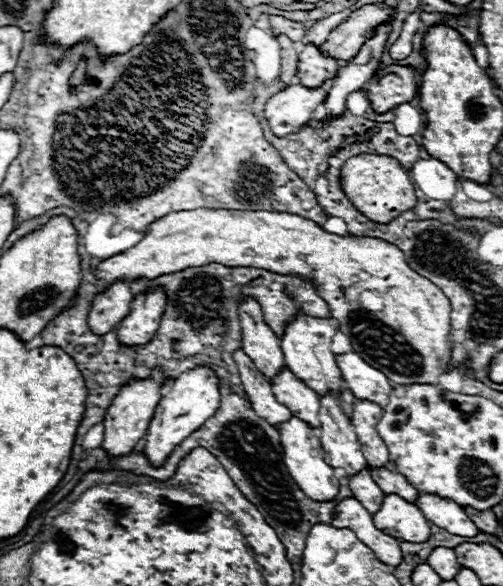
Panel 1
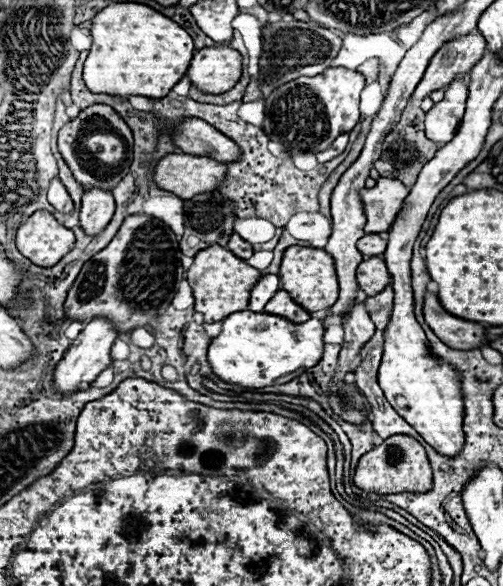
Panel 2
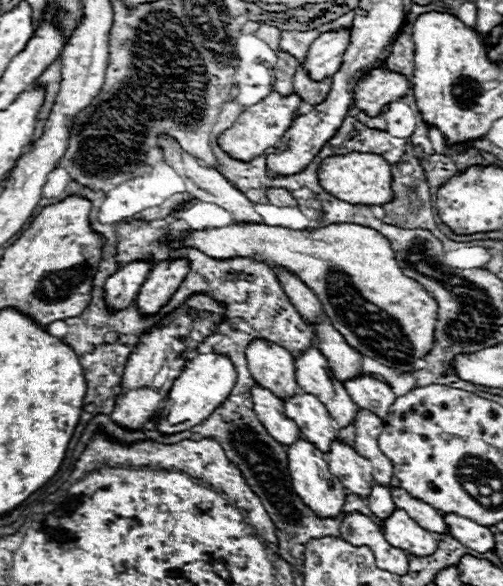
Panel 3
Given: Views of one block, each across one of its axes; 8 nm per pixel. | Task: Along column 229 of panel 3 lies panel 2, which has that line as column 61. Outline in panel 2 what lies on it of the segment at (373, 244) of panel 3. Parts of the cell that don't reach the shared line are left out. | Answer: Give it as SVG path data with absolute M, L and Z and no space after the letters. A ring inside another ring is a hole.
M36 210L16 232L18 250L38 266L54 266L72 250L74 234L46 210Z

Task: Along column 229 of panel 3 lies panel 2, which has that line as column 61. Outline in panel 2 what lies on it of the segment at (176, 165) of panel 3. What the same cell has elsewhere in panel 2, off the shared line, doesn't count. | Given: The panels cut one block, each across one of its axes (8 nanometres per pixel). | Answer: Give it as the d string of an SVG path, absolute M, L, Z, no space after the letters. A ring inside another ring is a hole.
M54 178L48 186L48 202L58 210L58 212L72 212L74 202L66 190L66 186L60 182L60 178Z

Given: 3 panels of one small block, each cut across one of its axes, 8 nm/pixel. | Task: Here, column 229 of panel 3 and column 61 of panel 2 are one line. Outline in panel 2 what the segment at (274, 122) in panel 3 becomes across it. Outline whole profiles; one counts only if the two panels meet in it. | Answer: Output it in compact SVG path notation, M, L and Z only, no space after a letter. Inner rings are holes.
M92 104L88 108L84 108L78 118L70 120L58 134L58 150L60 154L64 156L66 164L70 166L74 178L78 184L82 184L84 188L100 188L100 190L112 190L130 170L130 164L132 164L132 132L130 128L126 126L126 122L122 122L122 118L106 104ZM92 134L116 134L124 140L128 152L126 152L126 158L116 164L116 166L108 166L108 164L102 164L90 150L86 150L84 146L84 138L92 136Z

